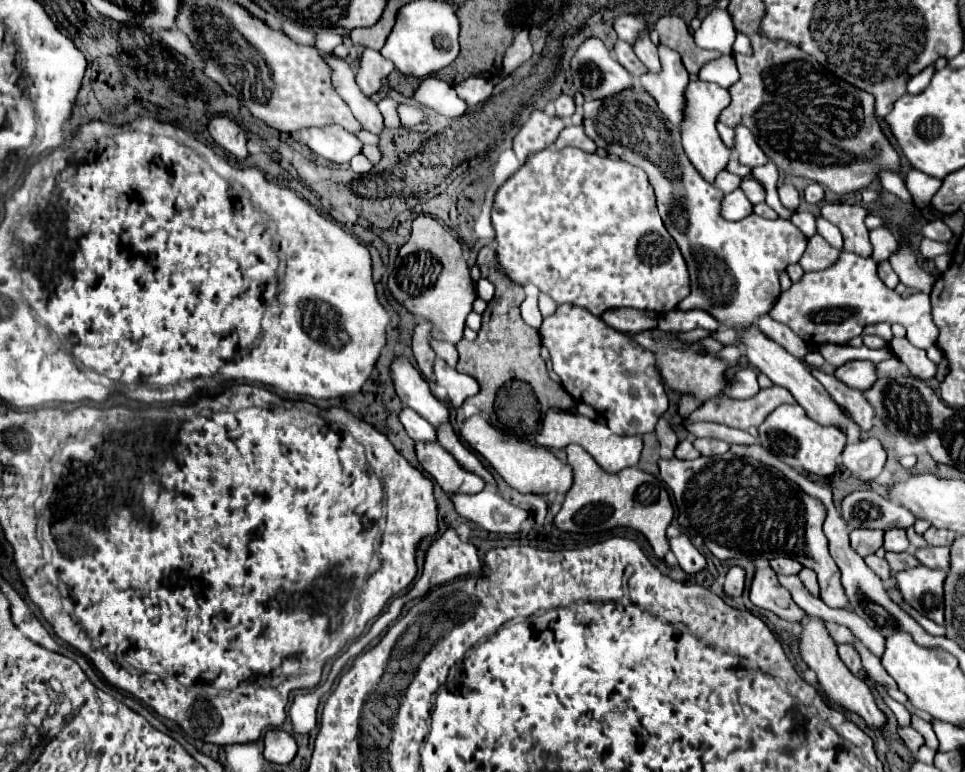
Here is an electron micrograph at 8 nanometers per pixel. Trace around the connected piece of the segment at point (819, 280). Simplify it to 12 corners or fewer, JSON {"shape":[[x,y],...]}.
{"shape":[[843,250],[781,292],[769,316],[807,344],[901,322],[937,344],[929,296],[901,298],[873,258]]}

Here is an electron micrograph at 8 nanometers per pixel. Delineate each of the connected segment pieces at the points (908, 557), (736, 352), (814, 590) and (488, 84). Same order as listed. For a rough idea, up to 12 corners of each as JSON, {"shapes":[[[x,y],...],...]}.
{"shapes":[[[887,552],[893,572],[919,566],[911,552]],[[725,345],[716,357],[727,361],[731,367],[737,365],[740,349]],[[811,568],[799,572],[801,582],[813,596],[819,596],[817,576]],[[467,78],[455,86],[467,106],[491,96],[493,80]]]}

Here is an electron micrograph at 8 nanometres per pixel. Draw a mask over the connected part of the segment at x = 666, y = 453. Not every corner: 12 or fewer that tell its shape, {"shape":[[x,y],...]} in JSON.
{"shape":[[665,418],[655,426],[661,458],[673,458],[679,440]]}

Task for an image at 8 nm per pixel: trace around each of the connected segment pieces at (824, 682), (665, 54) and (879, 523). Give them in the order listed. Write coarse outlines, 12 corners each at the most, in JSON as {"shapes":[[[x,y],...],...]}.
{"shapes":[[[819,618],[803,620],[801,656],[833,704],[873,730],[887,724],[869,686],[839,660]],[[659,46],[663,70],[637,86],[679,128],[689,74],[675,50]],[[873,490],[845,496],[841,512],[855,528],[909,528],[915,516]]]}

